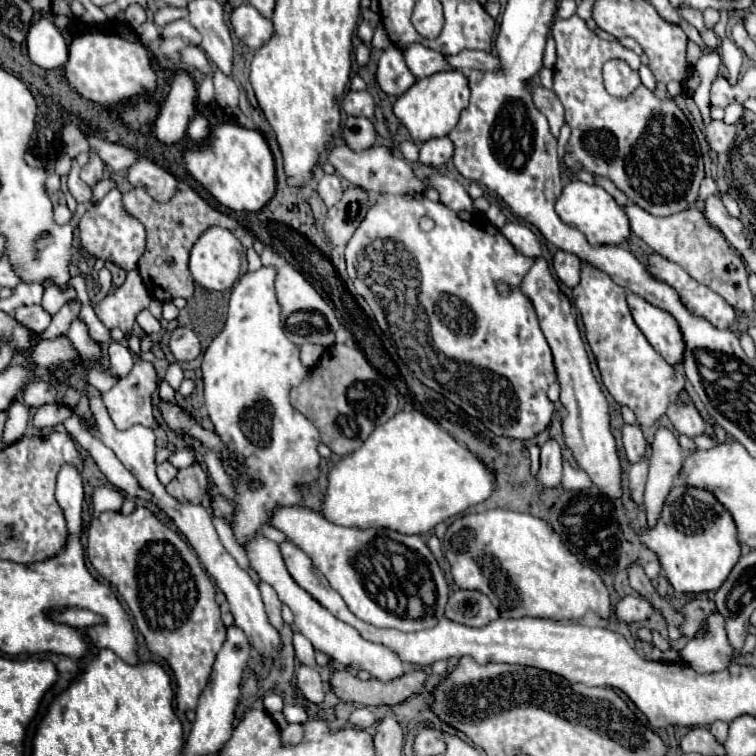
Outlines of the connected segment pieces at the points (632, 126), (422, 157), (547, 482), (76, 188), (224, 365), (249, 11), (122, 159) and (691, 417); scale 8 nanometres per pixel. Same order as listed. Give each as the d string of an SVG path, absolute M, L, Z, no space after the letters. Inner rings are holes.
M573 15L571 19L555 19L551 25L551 35L557 43L557 63L553 67L553 91L565 107L565 121L571 127L571 139L567 143L565 165L573 171L585 169L589 173L611 179L619 191L623 191L635 205L645 209L655 217L669 217L689 209L697 201L699 185L705 177L703 157L699 149L697 135L689 125L687 117L675 105L673 99L657 99L653 91L645 85L639 85L627 99L613 97L605 91L601 79L601 67L607 59L622 59L633 70L641 65L640 56L631 49L625 49L621 43L611 43L599 39L583 19Z
M449 137L429 139L419 149L419 161L429 167L445 165L451 159L453 159L453 141Z
M549 439L541 447L541 469L537 473L537 479L543 487L555 489L561 485L561 473L563 473L561 449L559 449L557 441Z
M73 161L73 167L69 171L69 179L67 179L67 187L69 191L73 193L73 197L77 199L77 203L91 203L93 201L93 191L89 185L85 185L81 179L79 179L79 165L77 161Z
M265 265L241 275L229 299L225 327L205 349L201 363L209 419L229 453L245 465L243 475L227 469L237 487L233 533L239 543L255 535L277 505L297 505L303 499L301 487L317 481L321 463L317 453L321 435L317 427L289 401L289 391L309 371L299 359L299 347L283 331L275 275L277 267ZM247 479L261 479L263 487L251 491Z
M241 5L231 13L233 35L251 49L259 49L273 35L273 25L251 5Z
M89 137L89 143L99 151L103 163L107 163L113 171L127 171L139 159L139 155L133 149L127 149L119 143L109 143L99 137Z
M681 391L679 401L669 405L667 417L673 423L673 427L687 437L695 437L695 435L701 435L705 431L705 421L699 415L699 411L697 411L697 407L687 391Z

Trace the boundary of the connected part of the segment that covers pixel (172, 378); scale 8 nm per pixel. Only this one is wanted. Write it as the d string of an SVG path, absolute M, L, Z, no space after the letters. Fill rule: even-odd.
M171 363L171 365L167 367L165 381L167 381L173 389L179 389L179 385L181 385L181 381L183 381L183 371L181 371L181 367L179 367L177 363Z

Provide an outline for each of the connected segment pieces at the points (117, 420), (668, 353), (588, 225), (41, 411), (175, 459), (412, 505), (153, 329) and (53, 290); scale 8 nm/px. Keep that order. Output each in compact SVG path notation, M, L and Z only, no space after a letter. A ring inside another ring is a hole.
M137 361L131 373L117 381L115 387L101 393L101 399L113 419L115 427L153 425L151 395L157 389L157 373L151 363Z
M627 293L627 303L633 313L637 327L643 331L653 349L669 363L683 363L685 357L685 339L677 327L677 319L669 311L653 307L649 301L635 293Z
M571 179L565 183L561 195L557 197L555 211L563 223L579 229L589 239L589 243L593 243L593 245L621 243L629 237L627 215L623 213L623 209L615 203L615 199L603 187Z
M43 405L39 409L35 409L31 423L37 429L49 429L55 427L57 423L61 423L65 417L69 417L73 413L73 409L67 409L65 405Z
M185 447L183 451L177 451L169 457L169 461L175 465L175 467L189 467L191 463L195 463L195 451Z
M399 411L393 419L377 427L371 437L351 455L343 457L329 471L329 487L323 503L323 515L347 527L385 527L405 535L421 535L437 523L467 511L471 505L483 503L495 491L495 473L473 451L455 441L429 417L417 411Z
M143 309L139 315L137 315L137 323L139 323L139 327L145 331L145 333L157 333L159 331L159 321L147 311L147 309Z
M47 287L41 305L49 311L49 313L57 313L61 309L61 305L65 305L67 301L75 299L75 289L65 289L61 291L61 287Z

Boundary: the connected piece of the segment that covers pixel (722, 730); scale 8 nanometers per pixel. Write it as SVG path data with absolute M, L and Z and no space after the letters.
M715 721L715 723L709 727L709 731L711 731L711 735L717 739L717 743L723 743L723 741L727 739L727 729L729 729L729 725L723 723L723 721Z

